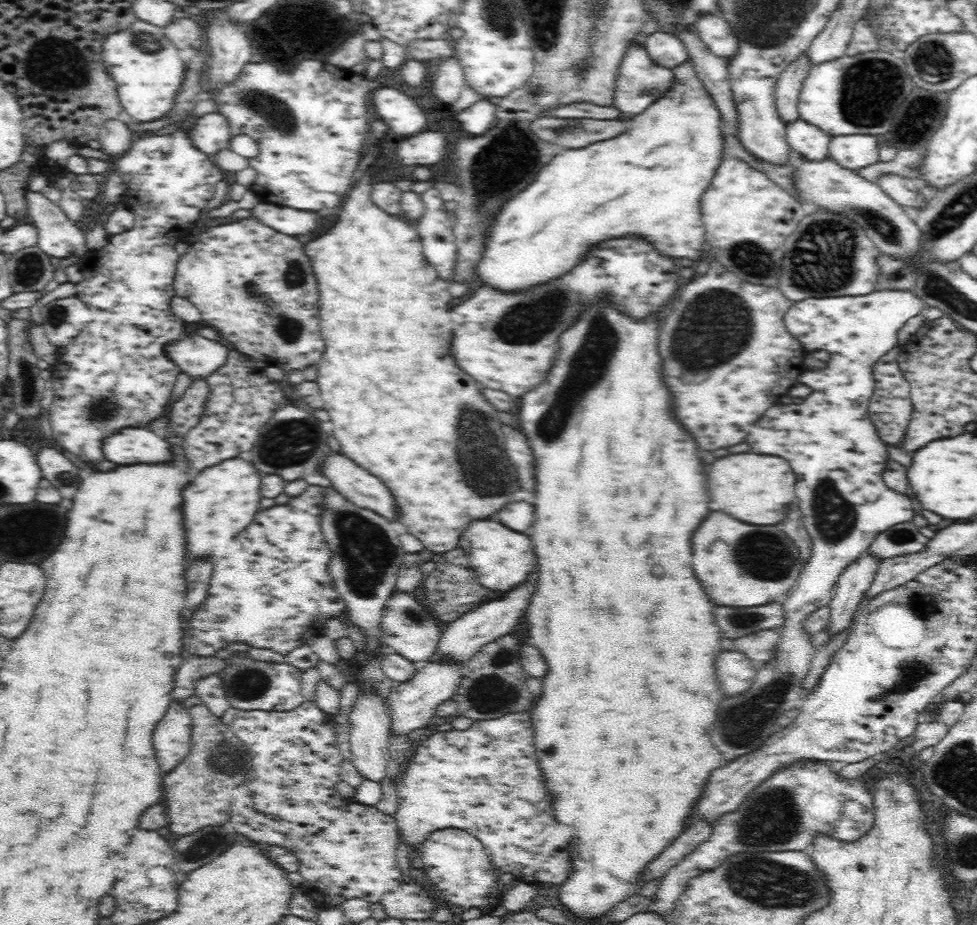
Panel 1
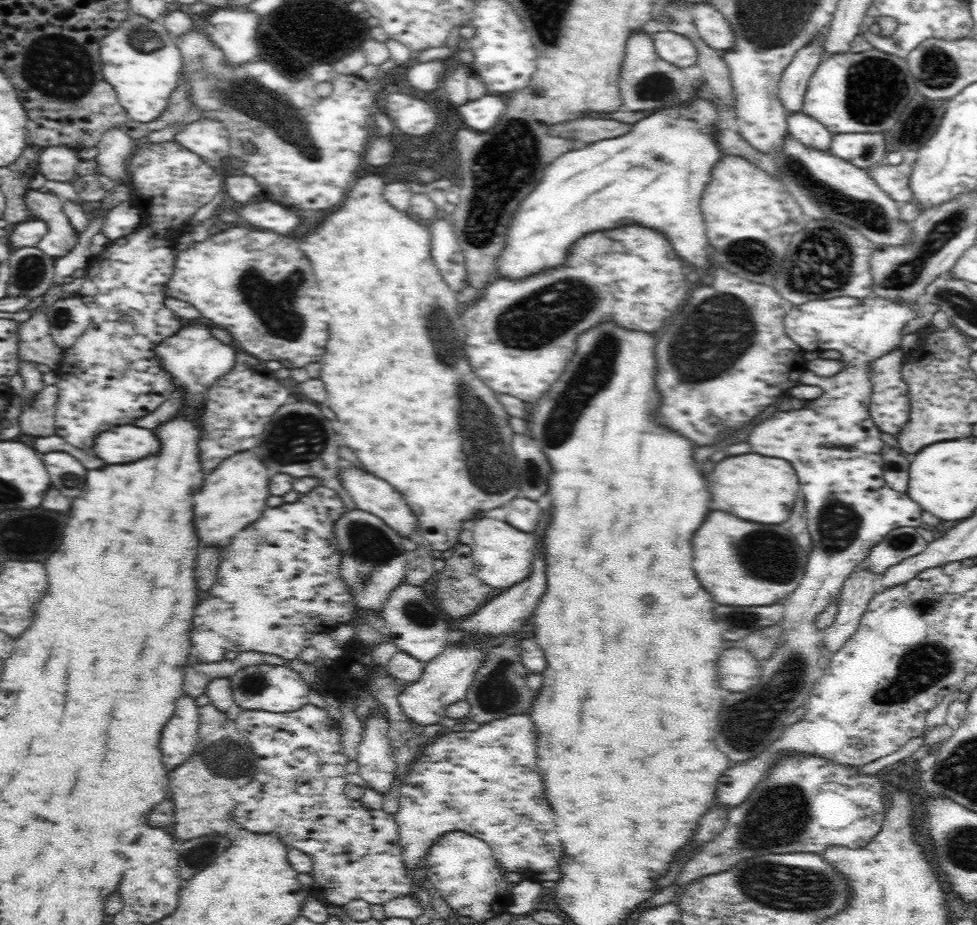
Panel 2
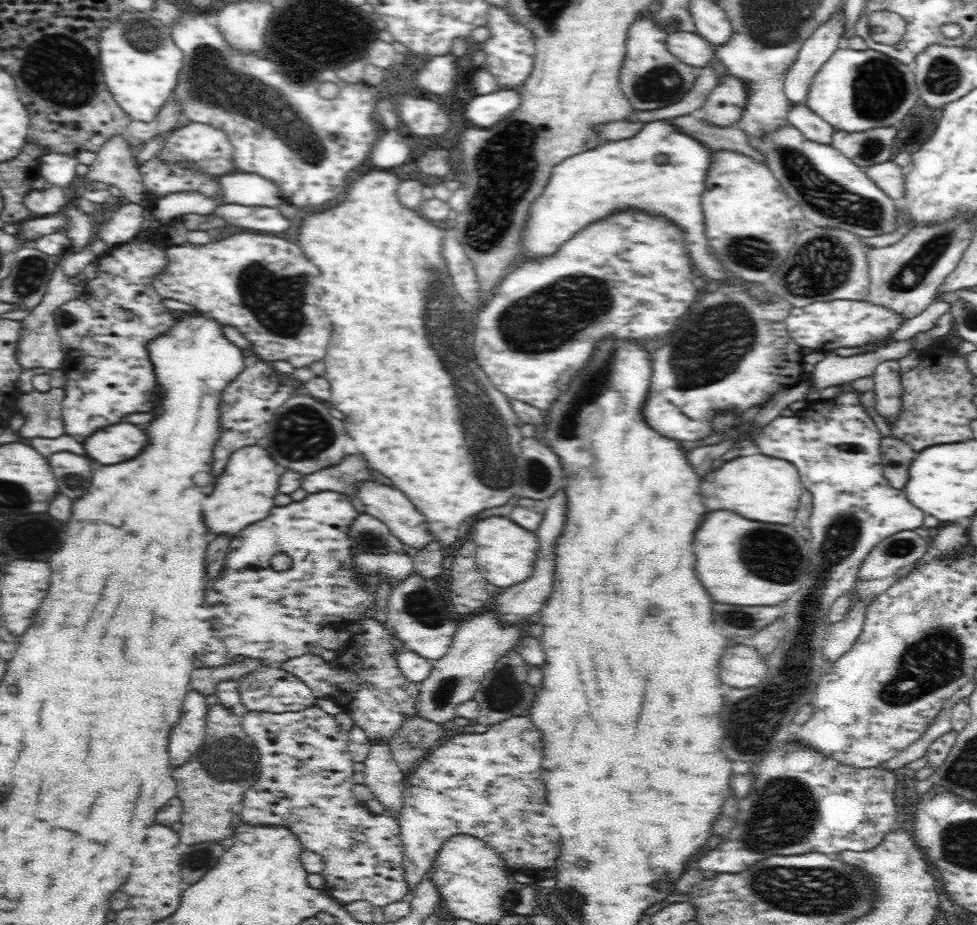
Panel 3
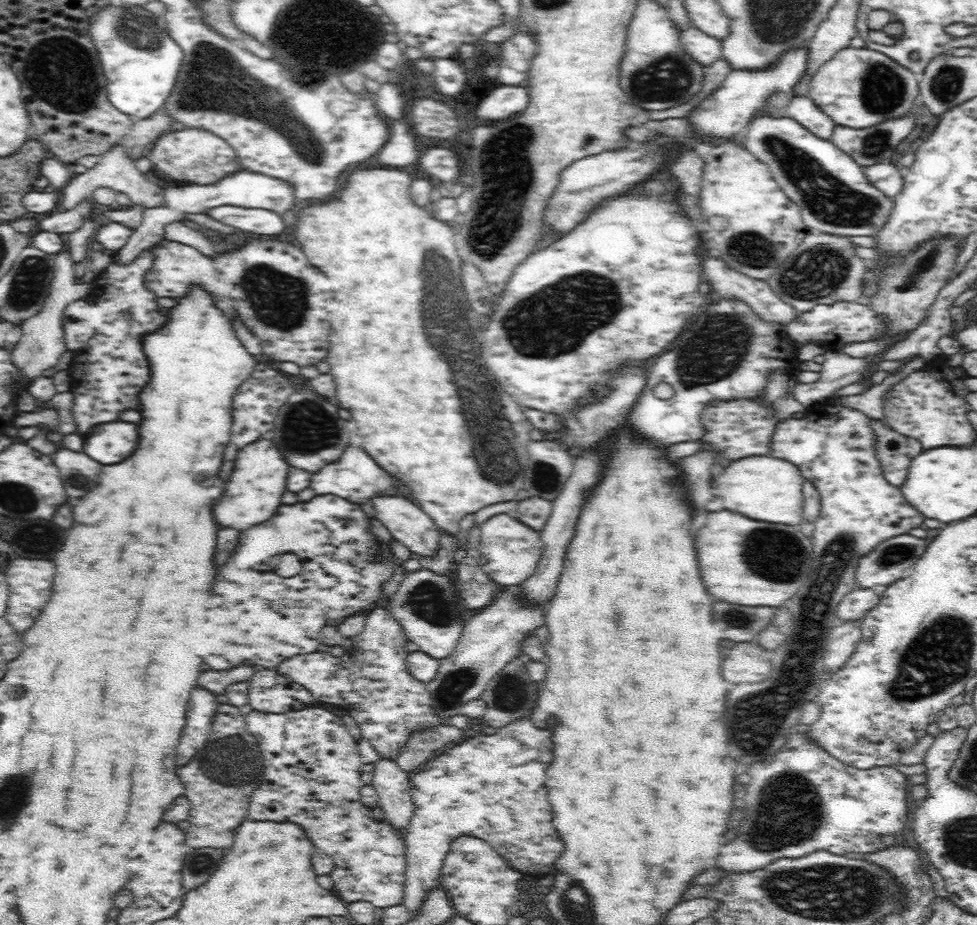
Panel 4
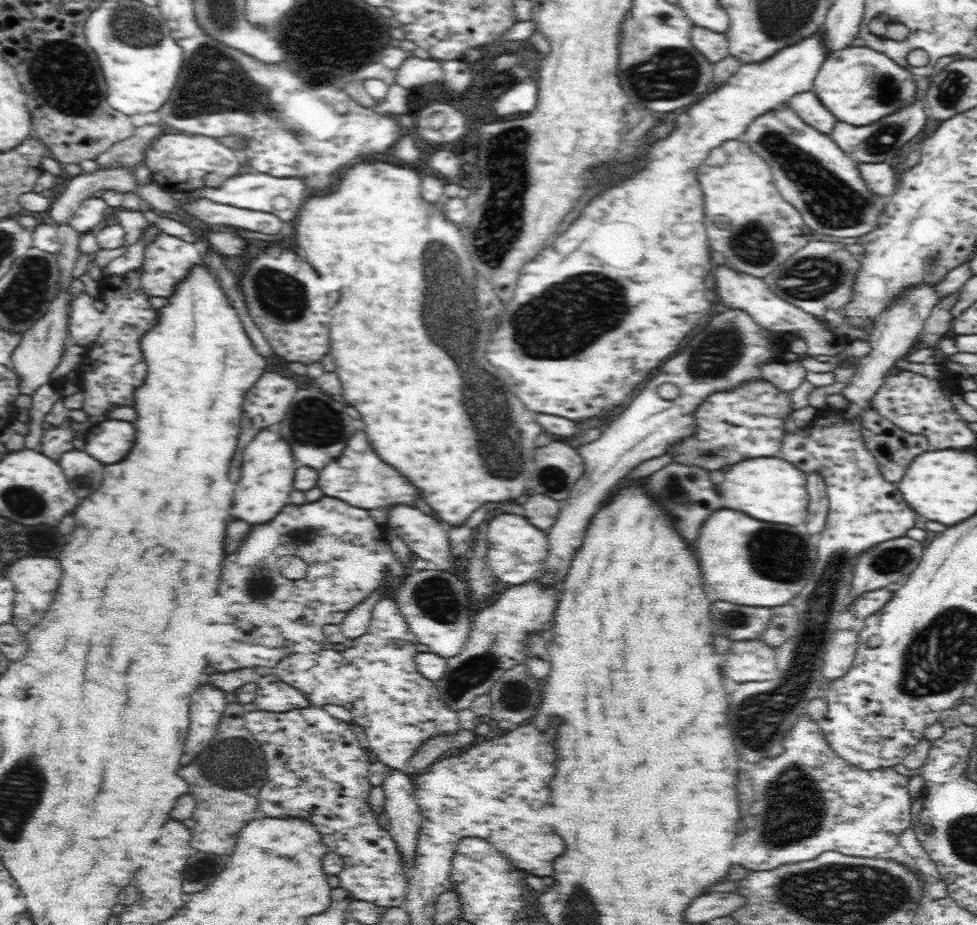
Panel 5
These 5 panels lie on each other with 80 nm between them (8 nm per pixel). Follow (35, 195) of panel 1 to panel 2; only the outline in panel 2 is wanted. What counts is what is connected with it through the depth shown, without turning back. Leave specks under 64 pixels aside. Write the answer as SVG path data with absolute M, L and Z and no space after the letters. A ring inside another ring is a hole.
M29 189L25 204L29 211L29 219L41 220L47 228L36 246L44 254L55 258L66 256L68 252L72 252L80 240L80 233L72 226L70 219L63 211L62 195Z

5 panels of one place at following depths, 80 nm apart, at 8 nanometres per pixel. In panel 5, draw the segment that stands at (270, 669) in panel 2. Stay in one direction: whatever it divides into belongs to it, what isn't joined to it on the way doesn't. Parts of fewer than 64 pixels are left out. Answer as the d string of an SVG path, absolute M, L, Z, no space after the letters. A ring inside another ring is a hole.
M274 674L260 676L254 684L257 691L253 702L257 710L276 713L312 706L310 699L300 689L283 682Z

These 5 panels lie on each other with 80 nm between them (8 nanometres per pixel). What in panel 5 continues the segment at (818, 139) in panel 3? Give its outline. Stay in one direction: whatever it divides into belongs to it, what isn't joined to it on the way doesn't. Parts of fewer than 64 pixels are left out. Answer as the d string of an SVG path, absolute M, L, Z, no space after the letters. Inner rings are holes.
M810 91L792 96L780 107L790 108L800 121L826 136L830 136L832 128L837 124L836 119L820 104L816 94Z

